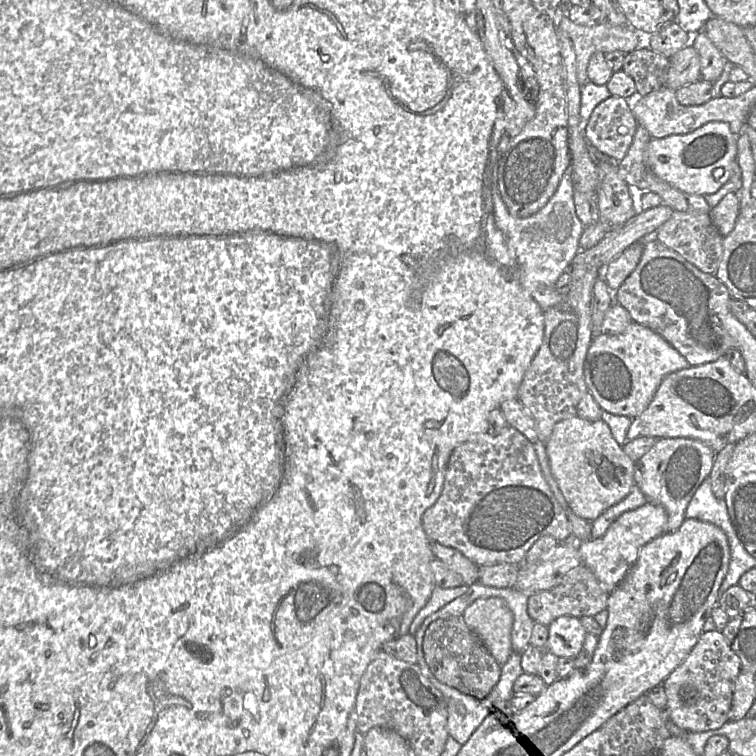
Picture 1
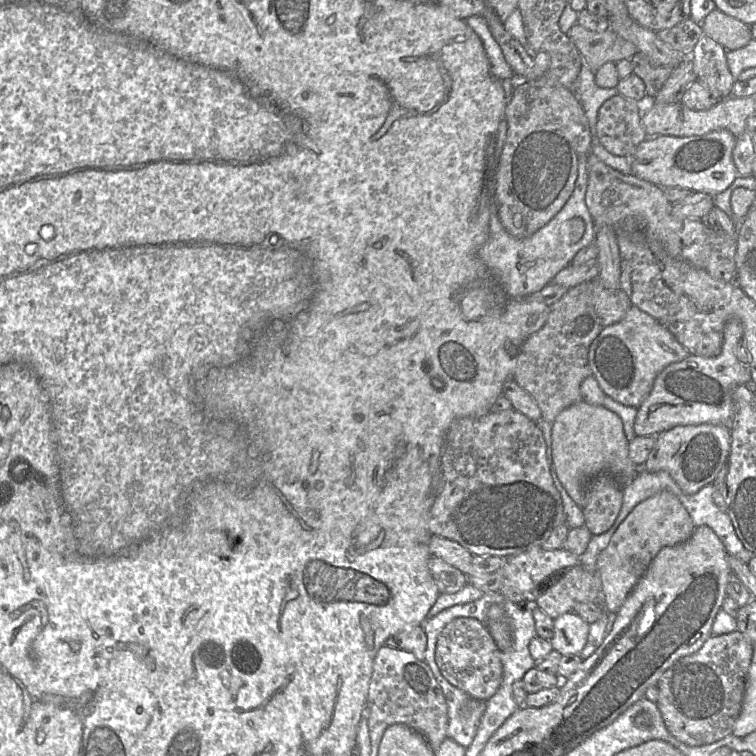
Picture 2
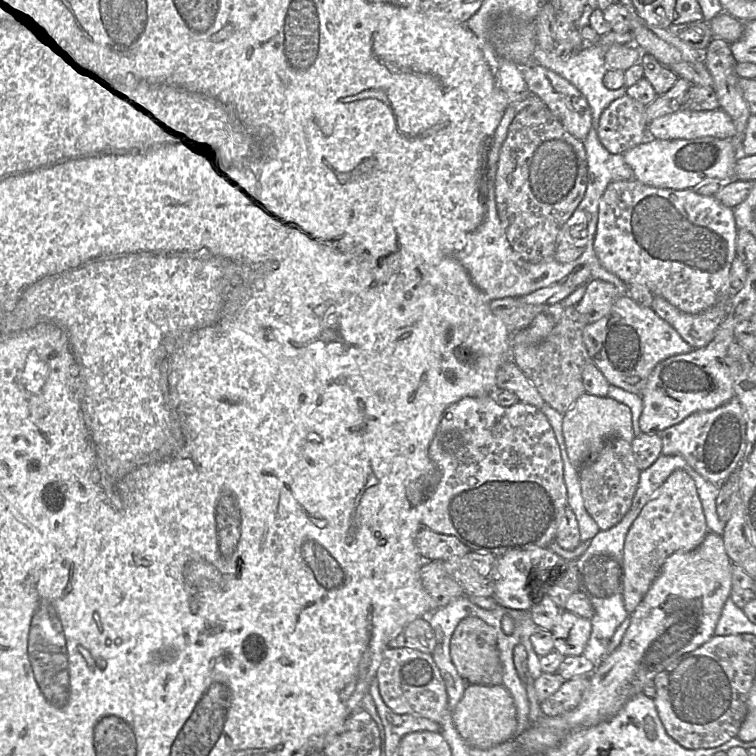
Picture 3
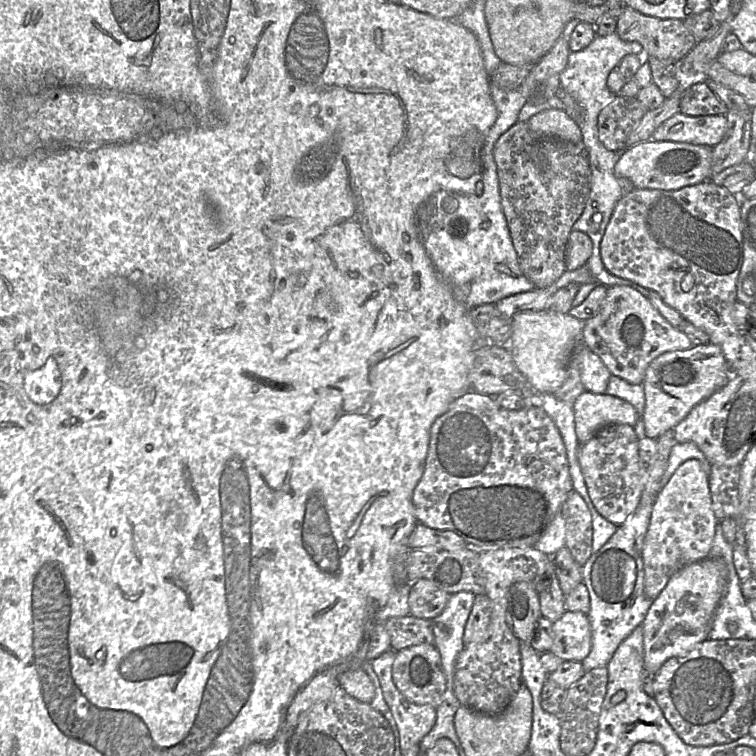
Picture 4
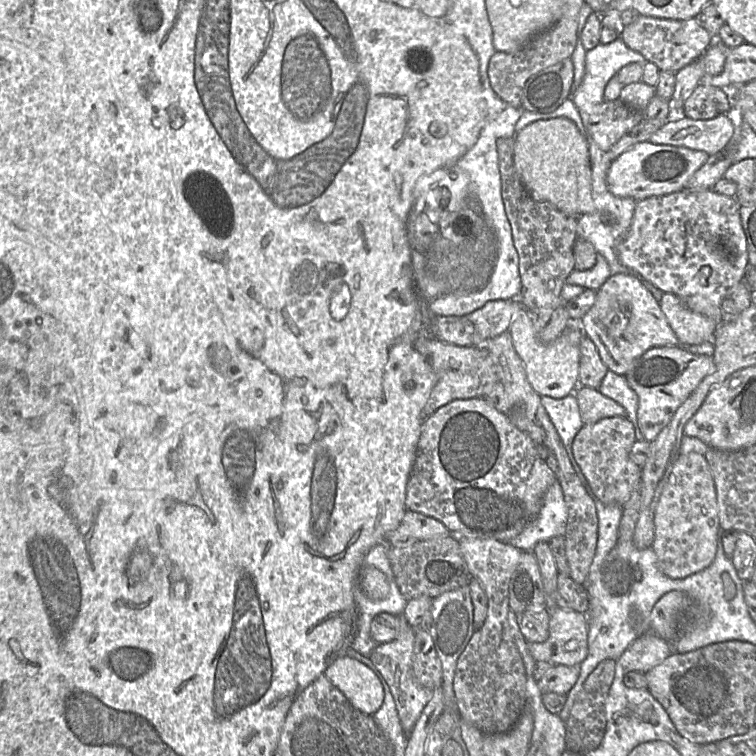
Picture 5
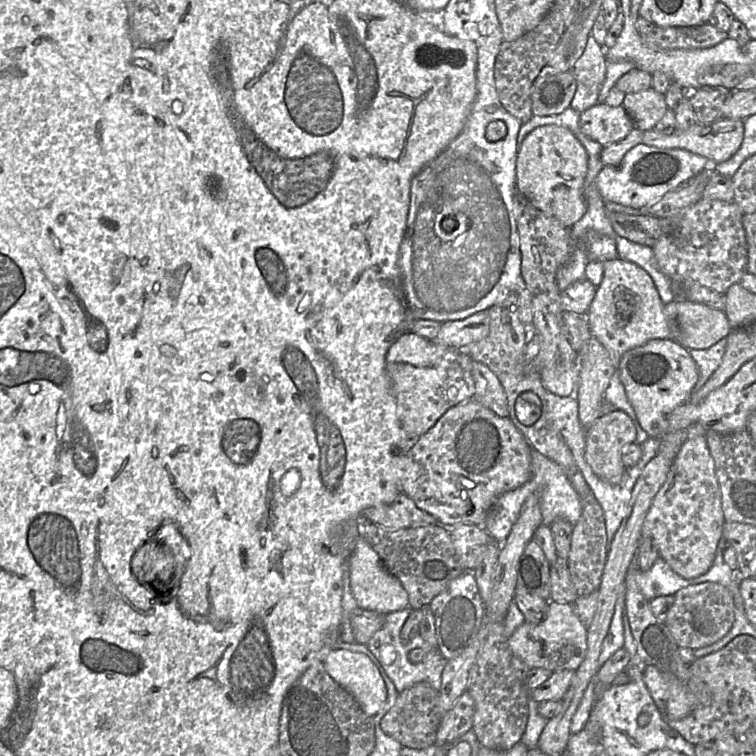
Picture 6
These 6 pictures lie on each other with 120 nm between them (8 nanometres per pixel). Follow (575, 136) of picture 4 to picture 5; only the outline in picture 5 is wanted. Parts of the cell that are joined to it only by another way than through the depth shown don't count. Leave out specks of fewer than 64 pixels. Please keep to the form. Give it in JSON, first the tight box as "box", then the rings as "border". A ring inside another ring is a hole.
{"box":[514,117,597,217],"border":[[[557,117],[534,121],[516,133],[514,138],[514,165],[532,199],[548,201],[563,213],[574,217],[597,212],[592,197],[588,143],[572,120]]]}

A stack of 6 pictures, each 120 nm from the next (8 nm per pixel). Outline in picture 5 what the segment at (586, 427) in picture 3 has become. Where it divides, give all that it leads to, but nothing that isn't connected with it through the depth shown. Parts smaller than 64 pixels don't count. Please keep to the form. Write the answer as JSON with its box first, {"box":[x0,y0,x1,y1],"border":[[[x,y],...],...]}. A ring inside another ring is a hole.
{"box":[573,386,627,425],"border":[[[579,386],[573,394],[577,397],[584,425],[608,417],[627,417],[625,408],[602,394],[599,389]]]}

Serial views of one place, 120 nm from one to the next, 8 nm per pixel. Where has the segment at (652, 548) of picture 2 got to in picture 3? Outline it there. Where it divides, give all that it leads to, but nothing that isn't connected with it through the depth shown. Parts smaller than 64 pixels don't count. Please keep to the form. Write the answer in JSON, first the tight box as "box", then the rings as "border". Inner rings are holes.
{"box":[623,470,709,614],"border":[[[685,470],[674,471],[644,506],[626,536],[623,592],[626,611],[631,614],[635,610],[670,555],[696,549],[709,531],[694,479]]]}

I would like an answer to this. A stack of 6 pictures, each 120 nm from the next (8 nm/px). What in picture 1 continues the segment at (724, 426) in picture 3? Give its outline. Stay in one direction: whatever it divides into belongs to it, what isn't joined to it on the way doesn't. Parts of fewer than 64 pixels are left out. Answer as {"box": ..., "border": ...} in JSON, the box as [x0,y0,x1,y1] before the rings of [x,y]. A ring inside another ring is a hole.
{"box":[635,438,716,532],"border":[[[659,438],[654,446],[635,463],[635,485],[640,488],[648,502],[665,509],[668,515],[666,532],[675,531],[683,523],[691,498],[710,475],[716,453],[707,444],[696,439]]]}

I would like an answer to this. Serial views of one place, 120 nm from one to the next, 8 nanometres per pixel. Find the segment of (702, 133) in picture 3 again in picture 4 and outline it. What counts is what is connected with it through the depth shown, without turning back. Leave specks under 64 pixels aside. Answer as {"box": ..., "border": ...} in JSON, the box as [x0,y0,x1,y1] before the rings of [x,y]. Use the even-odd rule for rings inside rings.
{"box":[652,112,727,148],"border":[[[678,112],[655,130],[652,140],[713,148],[724,138],[727,126],[725,115],[688,116]]]}

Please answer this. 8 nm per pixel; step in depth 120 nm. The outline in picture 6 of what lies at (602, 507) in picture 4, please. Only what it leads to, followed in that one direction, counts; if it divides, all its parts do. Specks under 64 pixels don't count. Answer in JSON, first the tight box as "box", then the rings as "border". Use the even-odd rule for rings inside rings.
{"box":[585,409,637,484],"border":[[[614,409],[602,414],[586,430],[585,457],[593,472],[603,480],[618,484],[627,469],[622,460],[624,448],[636,442],[637,428],[631,417],[623,410]]]}

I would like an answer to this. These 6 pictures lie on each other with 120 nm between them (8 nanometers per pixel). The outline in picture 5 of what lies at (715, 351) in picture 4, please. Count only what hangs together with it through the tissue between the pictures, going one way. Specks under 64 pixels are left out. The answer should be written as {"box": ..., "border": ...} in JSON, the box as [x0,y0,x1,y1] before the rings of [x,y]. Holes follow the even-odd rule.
{"box":[626,346,715,441],"border":[[[683,346],[654,347],[645,352],[627,373],[626,378],[639,398],[638,422],[646,441],[653,441],[670,423],[678,408],[696,390],[703,379],[715,370],[714,358],[690,352]]]}

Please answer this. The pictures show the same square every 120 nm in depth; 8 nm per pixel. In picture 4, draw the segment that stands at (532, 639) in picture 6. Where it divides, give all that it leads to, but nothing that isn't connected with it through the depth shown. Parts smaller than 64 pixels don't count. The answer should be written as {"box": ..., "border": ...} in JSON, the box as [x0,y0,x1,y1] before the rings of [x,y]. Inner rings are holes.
{"box":[550,611,591,662],"border":[[[565,611],[553,622],[553,644],[550,652],[564,661],[582,662],[591,650],[591,626],[582,612]]]}

